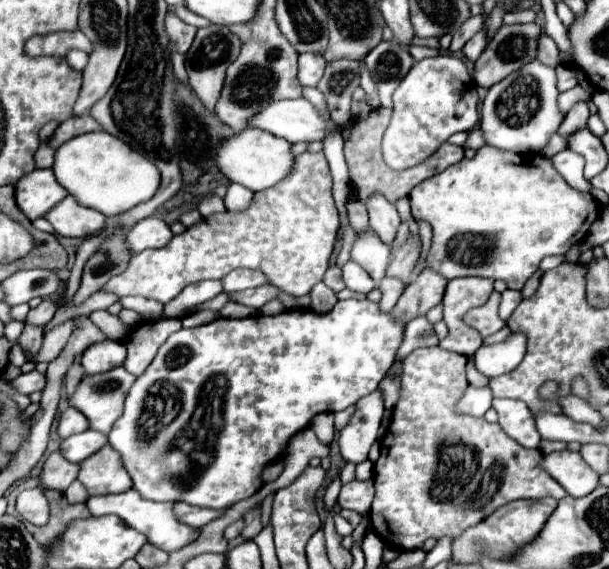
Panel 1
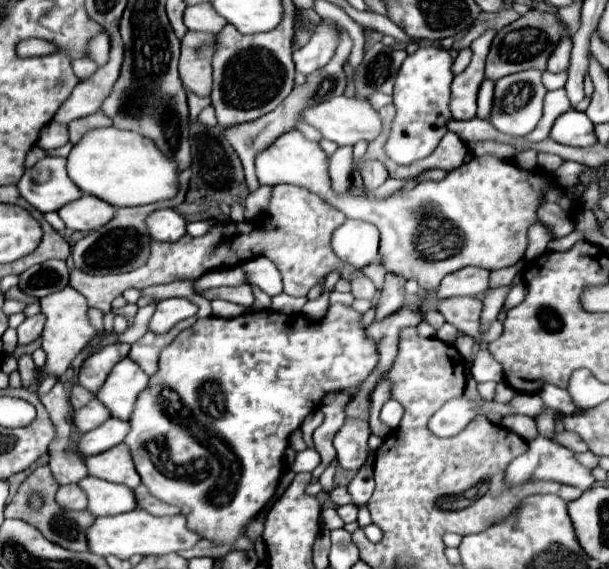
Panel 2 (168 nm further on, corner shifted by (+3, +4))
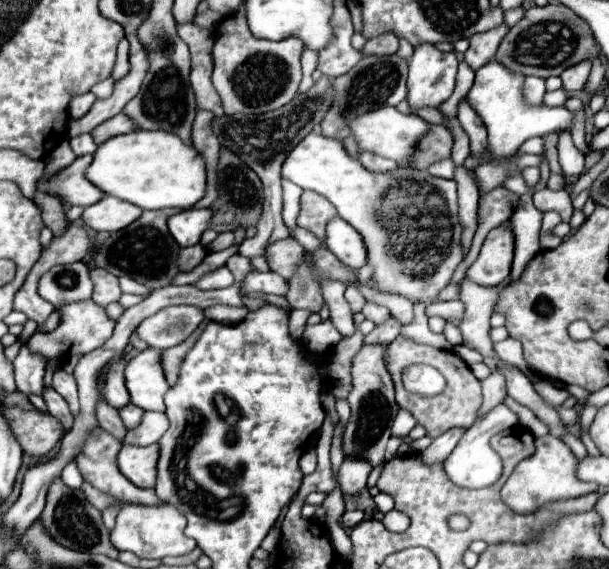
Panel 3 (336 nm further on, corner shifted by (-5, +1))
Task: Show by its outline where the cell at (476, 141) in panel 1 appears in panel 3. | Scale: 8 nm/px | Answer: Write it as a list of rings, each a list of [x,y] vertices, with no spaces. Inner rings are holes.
[[[554,90],[554,92],[548,92],[546,96],[546,106],[564,106],[564,102],[568,100],[568,94],[566,94],[566,90]]]

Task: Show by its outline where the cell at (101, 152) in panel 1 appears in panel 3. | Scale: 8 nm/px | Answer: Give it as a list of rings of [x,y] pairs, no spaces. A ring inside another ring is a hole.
[[[134,130],[114,136],[98,146],[86,178],[108,196],[128,200],[142,210],[158,208],[192,208],[206,188],[206,170],[202,156],[194,146],[186,146],[164,130]]]

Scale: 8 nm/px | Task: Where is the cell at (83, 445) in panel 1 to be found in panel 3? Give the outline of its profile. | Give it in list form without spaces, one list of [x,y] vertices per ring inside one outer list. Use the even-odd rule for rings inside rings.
[[[146,412],[142,416],[140,426],[130,428],[122,440],[122,444],[134,444],[134,446],[148,446],[154,444],[160,434],[168,430],[168,418],[164,418],[162,412]]]

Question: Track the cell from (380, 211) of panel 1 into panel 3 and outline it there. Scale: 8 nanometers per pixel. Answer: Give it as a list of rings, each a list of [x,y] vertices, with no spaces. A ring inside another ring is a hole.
[[[364,152],[358,160],[360,160],[360,162],[364,164],[364,168],[368,168],[370,172],[390,172],[390,170],[396,170],[396,168],[398,168],[398,164],[394,164],[392,160],[386,160],[386,158],[382,158],[382,156],[368,154],[368,152]]]

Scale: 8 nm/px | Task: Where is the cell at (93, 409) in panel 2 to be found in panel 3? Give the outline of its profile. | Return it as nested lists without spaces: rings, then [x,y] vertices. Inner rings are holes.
[[[128,404],[128,406],[120,408],[120,410],[118,410],[118,414],[120,414],[120,418],[122,418],[124,426],[126,426],[126,428],[132,428],[132,426],[138,426],[138,424],[140,424],[140,418],[142,418],[144,410],[136,410],[136,406]]]

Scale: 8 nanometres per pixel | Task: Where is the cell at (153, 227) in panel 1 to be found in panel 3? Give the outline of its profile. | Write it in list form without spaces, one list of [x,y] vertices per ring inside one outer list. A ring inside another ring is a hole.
[[[196,208],[184,210],[184,212],[170,216],[168,230],[178,242],[178,246],[194,246],[200,242],[202,232],[208,228],[210,216],[212,212],[208,208],[206,210],[196,210]]]

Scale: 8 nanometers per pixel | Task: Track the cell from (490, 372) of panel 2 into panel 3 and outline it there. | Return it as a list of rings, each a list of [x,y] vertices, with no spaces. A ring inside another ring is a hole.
[[[494,370],[488,378],[484,378],[482,380],[482,394],[484,394],[484,404],[478,412],[478,416],[486,414],[492,406],[496,406],[504,400],[504,396],[506,396],[506,378],[504,378],[504,374]]]

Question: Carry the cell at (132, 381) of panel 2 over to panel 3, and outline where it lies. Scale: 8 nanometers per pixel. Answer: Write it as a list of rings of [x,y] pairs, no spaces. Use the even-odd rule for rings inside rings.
[[[146,348],[138,356],[134,356],[126,366],[126,388],[130,394],[130,404],[162,412],[164,400],[162,396],[170,388],[162,370],[160,370],[160,352],[154,348]]]

